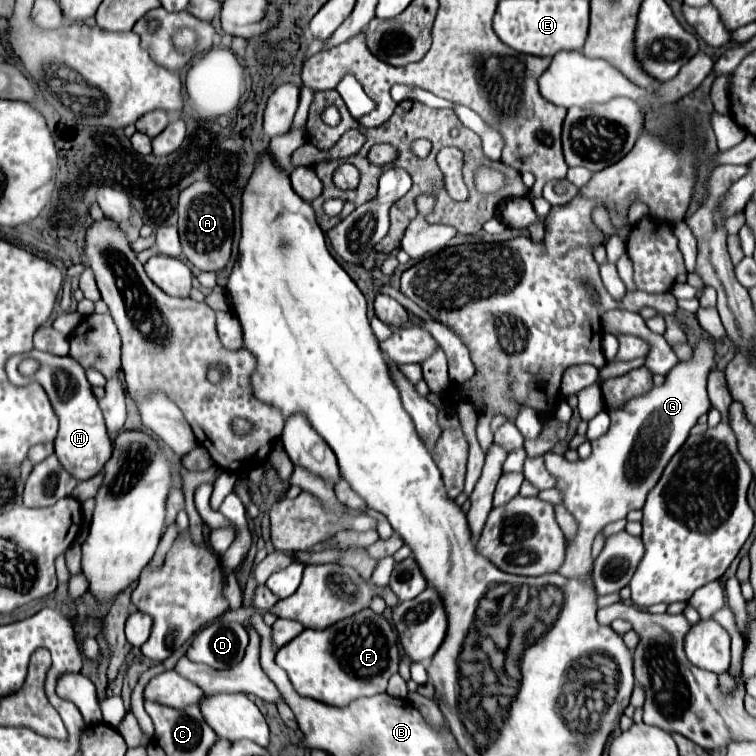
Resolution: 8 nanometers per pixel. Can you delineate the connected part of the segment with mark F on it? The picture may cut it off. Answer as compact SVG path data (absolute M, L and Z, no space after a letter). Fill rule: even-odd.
M366 608L366 610L354 614L346 620L336 622L330 628L324 628L324 630L310 630L308 628L308 630L304 630L290 644L284 644L278 650L276 664L286 670L294 690L300 696L314 698L322 704L346 706L346 704L350 704L350 700L386 692L390 676L398 672L398 636L396 636L392 624L382 614L374 614L370 608Z

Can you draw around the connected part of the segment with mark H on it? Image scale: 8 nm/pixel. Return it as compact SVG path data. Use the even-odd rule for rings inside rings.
M32 350L26 354L16 354L8 360L6 364L6 374L14 384L26 384L26 382L38 382L42 384L42 388L46 390L50 404L60 420L60 428L58 428L58 436L56 436L56 456L60 460L60 464L80 482L80 480L90 480L92 476L96 476L106 460L110 460L110 452L112 452L112 442L108 438L106 426L104 426L104 418L102 412L98 408L98 400L96 396L90 392L90 382L86 380L84 368L72 360L70 356L54 356L48 352L40 352L40 350ZM24 358L34 358L40 368L32 374L32 376L22 376L18 372L18 364Z

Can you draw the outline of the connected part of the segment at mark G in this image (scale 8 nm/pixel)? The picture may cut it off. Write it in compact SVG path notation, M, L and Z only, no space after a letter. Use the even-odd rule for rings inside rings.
M700 340L692 350L692 358L688 362L678 362L666 374L666 380L664 380L662 386L650 388L650 392L646 392L646 396L636 396L634 400L628 400L626 408L618 408L618 412L608 412L608 416L612 420L610 430L604 436L600 436L598 440L592 442L590 458L578 460L578 462L568 462L564 456L558 456L554 452L548 452L544 456L546 468L558 478L556 488L560 488L562 494L564 494L564 506L578 520L578 534L572 540L572 544L568 544L566 562L562 564L558 574L562 574L566 578L584 580L592 572L592 554L590 552L592 552L594 536L606 524L610 524L614 520L620 520L620 518L626 518L626 514L630 510L638 510L638 508L644 506L646 494L654 488L654 484L662 476L662 470L668 464L668 460L686 442L686 438L690 434L690 428L696 424L696 420L710 410L706 380L708 380L708 374L710 374L712 366L714 366L714 356L716 356L714 342L712 340Z

